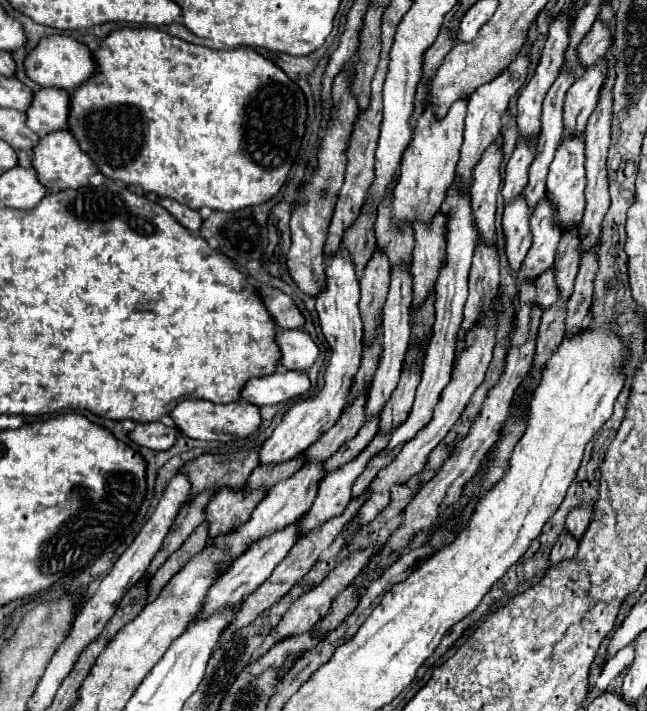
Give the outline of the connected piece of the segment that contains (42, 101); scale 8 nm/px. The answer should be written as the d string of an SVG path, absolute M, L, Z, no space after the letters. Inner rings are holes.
M42 88L34 92L26 110L26 126L38 136L64 128L68 122L68 102L70 94L60 88Z

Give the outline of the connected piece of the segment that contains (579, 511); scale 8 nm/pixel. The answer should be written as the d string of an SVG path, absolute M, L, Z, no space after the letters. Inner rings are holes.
M576 506L570 510L568 518L566 518L566 528L572 530L574 538L580 540L580 536L586 532L588 524L592 518L592 508L590 506Z

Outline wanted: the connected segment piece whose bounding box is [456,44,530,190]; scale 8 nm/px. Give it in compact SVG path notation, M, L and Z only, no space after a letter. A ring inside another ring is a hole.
M524 44L522 52L512 60L512 64L492 82L480 86L470 98L468 98L468 114L466 114L466 130L464 130L464 142L460 148L460 160L456 164L456 180L460 182L460 190L470 188L472 184L472 170L474 166L480 162L484 150L500 136L502 130L502 116L506 114L508 108L508 100L522 88L522 84L526 82L528 76L528 52L530 52L530 44Z

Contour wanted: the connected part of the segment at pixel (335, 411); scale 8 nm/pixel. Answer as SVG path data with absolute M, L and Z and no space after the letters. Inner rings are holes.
M340 248L332 258L326 258L326 288L316 298L320 328L332 352L328 366L324 370L324 386L318 394L286 410L282 422L276 426L276 430L260 450L260 464L286 462L296 454L308 450L308 446L312 446L320 438L320 434L326 432L328 426L332 426L340 418L342 408L346 406L348 390L352 388L352 378L360 368L362 358L362 320L358 300L360 300L360 286L356 280L354 264L350 260L350 254L344 248Z

